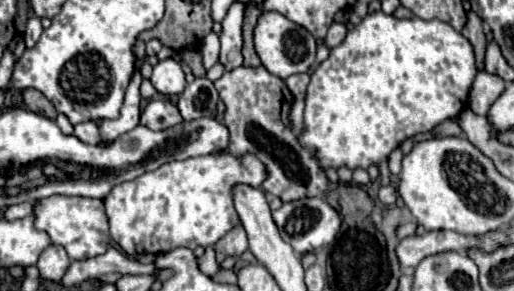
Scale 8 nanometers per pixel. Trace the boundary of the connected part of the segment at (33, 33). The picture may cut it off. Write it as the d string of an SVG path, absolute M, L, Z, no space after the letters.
M35 16L27 22L27 30L25 30L25 46L27 48L33 48L37 44L37 40L41 38L43 34L43 28L41 28L41 20Z

